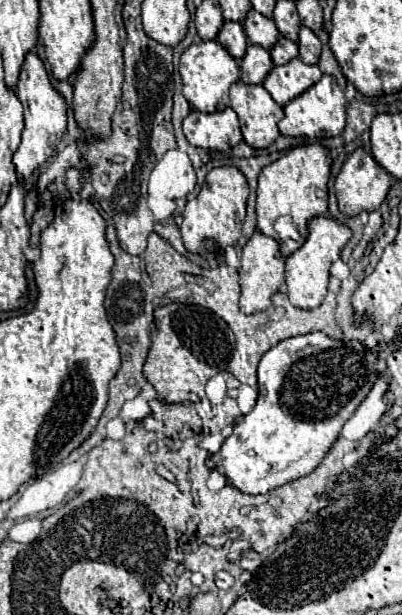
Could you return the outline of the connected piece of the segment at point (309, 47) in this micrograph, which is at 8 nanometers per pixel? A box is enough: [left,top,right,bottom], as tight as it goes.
[298,27,320,63]

